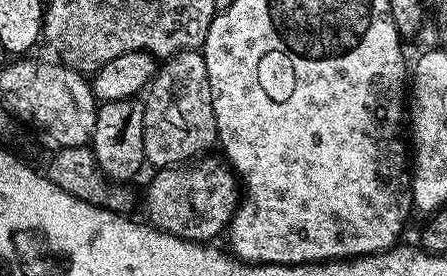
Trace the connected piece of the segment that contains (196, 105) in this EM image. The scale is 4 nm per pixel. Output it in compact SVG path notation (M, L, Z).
M183 49L180 53L166 58L156 68L155 78L146 90L143 106L143 138L145 139L144 162L155 165L156 170L169 169L177 165L199 159L210 145L219 139L217 119L213 115L213 99L209 91L209 71L205 71L205 59L199 49Z

